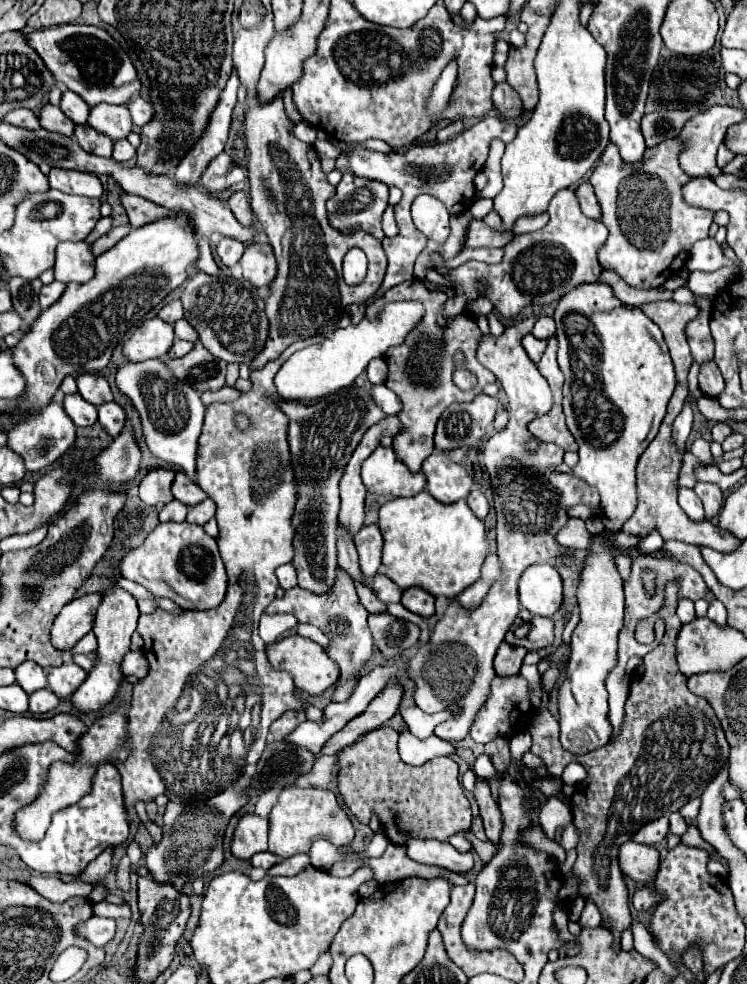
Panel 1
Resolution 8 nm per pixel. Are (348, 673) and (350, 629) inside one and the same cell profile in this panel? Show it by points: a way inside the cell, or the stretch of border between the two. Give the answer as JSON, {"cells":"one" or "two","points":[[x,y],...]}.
{"cells":"one","points":[[341,650]]}

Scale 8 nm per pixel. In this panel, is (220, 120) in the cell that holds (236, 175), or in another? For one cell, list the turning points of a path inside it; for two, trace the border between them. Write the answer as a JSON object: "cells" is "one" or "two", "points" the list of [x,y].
{"cells":"two","points":[[199,187],[203,173],[211,164],[211,161],[215,159],[215,157],[218,157],[224,151]]}

